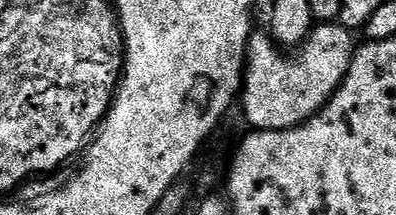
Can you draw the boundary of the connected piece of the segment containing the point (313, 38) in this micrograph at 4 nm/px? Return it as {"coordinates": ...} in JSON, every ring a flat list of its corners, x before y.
{"coordinates":[[340,22,317,23,305,42,292,53,282,50,268,34,250,35,239,92,239,107,241,103,248,126,258,131,286,131,316,115,347,77,355,50,353,35]]}

